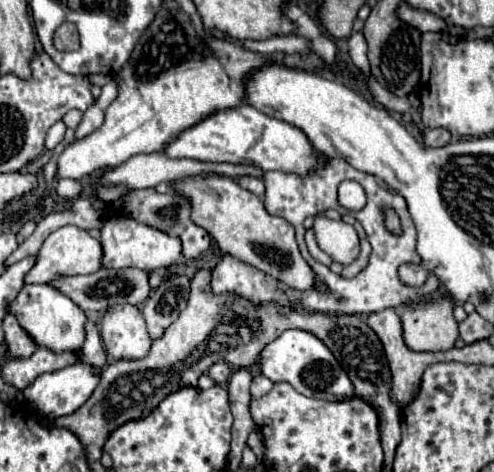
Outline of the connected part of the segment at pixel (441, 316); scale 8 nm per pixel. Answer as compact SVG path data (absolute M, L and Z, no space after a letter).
M436 300L424 304L408 304L402 310L402 326L404 326L404 342L410 350L416 352L436 352L436 350L450 350L458 340L458 322L452 314L450 300Z

